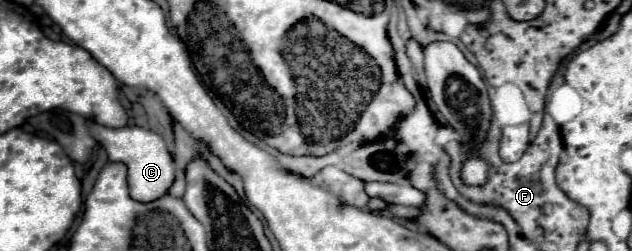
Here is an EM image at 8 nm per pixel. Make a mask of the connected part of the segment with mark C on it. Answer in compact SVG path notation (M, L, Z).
M89 121L89 133L93 135L95 141L99 141L107 155L109 161L123 161L129 167L129 187L131 187L131 197L137 201L153 201L161 195L165 195L175 179L175 169L173 169L173 159L165 147L165 141L161 135L143 129L143 127L121 127L121 129L109 129L105 125L97 125L95 121Z

